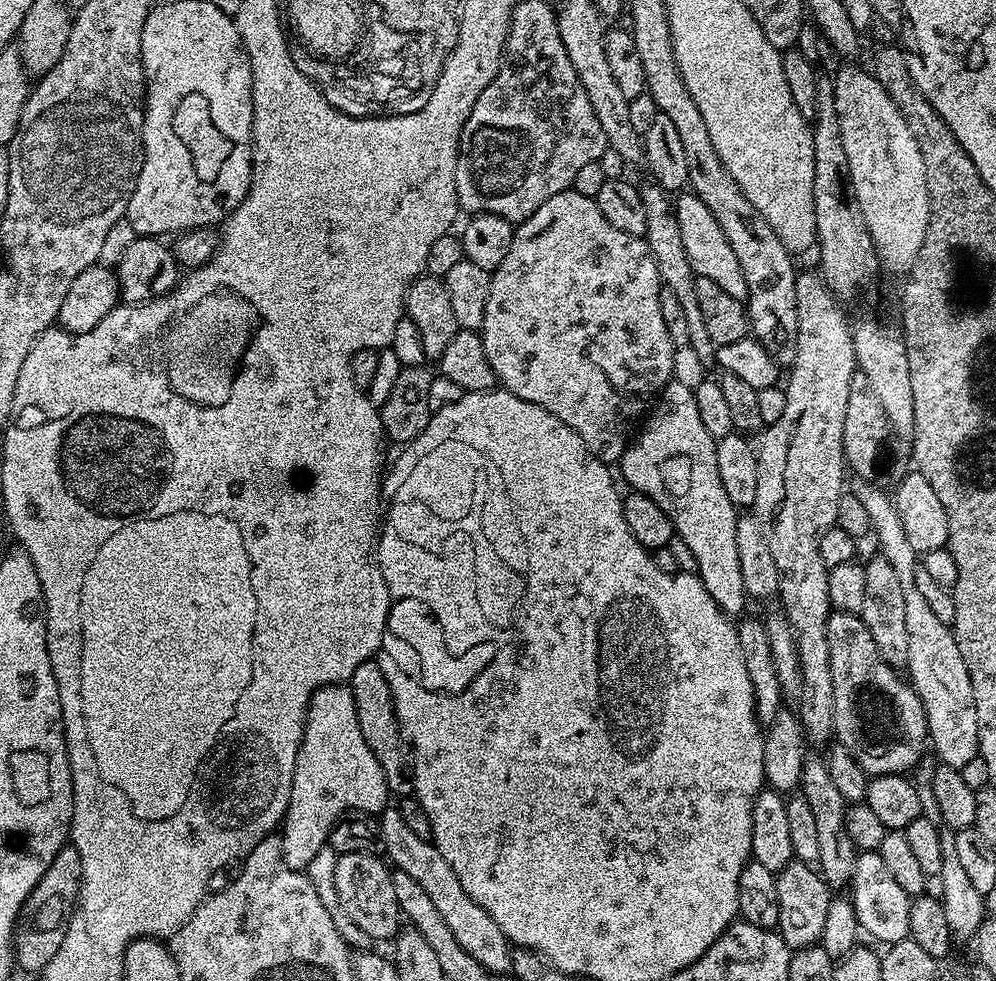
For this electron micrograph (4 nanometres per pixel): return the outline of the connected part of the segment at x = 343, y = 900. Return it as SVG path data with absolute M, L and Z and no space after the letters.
M339 853L334 866L334 890L338 890L338 902L342 910L346 910L346 918L350 918L354 926L370 934L372 941L391 941L400 931L402 917L398 898L394 894L392 872L379 855Z

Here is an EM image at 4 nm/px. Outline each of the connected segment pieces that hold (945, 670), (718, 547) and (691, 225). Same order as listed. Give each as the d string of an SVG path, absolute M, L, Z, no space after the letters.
M857 479L856 485L850 488L863 506L866 506L872 523L871 531L880 543L879 551L894 566L898 578L902 581L902 590L906 594L906 631L910 637L910 658L906 669L907 679L920 696L924 713L928 719L928 740L930 748L937 752L940 764L948 764L952 768L963 768L966 762L980 755L980 739L978 738L978 714L974 706L974 690L970 682L970 674L966 670L966 662L962 662L962 654L958 654L958 642L954 638L951 627L940 621L930 610L926 598L918 591L918 582L914 582L914 574L918 567L918 554L906 534L902 530L902 518L898 518L895 499L882 489L879 483Z
M669 380L618 463L631 491L654 498L666 518L670 518L673 533L690 546L698 562L696 575L706 590L710 590L714 602L729 618L739 617L746 593L734 539L738 509L726 495L722 478L718 478L716 441L698 415L698 402L694 402L694 390L690 386Z
M684 190L675 197L674 207L678 227L682 233L682 242L686 245L686 258L690 258L690 266L696 271L697 276L710 278L721 290L726 290L726 294L747 301L746 274L742 272L738 254L734 254L734 249L730 246L722 226L718 226L718 222L714 222L714 214L710 214L706 202L702 202L702 198L698 198L695 192Z

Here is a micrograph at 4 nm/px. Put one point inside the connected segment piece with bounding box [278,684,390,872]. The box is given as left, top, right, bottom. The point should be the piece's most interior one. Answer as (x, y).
(334, 772)

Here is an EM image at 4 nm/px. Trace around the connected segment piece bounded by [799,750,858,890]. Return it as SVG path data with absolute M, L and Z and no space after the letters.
M812 750L805 755L802 766L802 778L800 779L799 791L810 802L810 811L814 814L816 829L818 830L818 871L824 877L829 888L833 890L844 890L849 887L858 849L850 834L847 833L847 810L849 805L838 794L833 780L830 779L830 770L827 761Z

